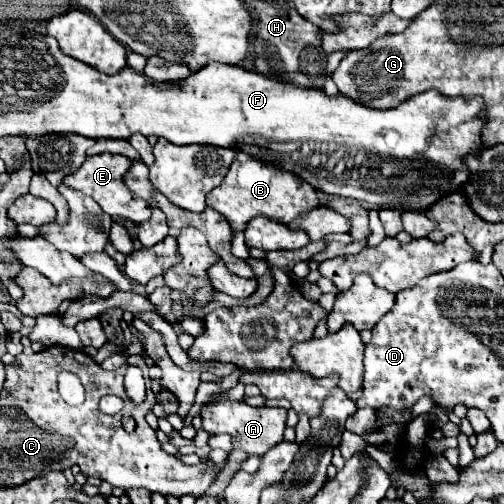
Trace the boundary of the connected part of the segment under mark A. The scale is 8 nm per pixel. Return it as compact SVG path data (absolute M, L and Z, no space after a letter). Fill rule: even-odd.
M217 400L201 408L203 430L209 434L231 434L233 446L245 450L247 454L265 454L275 444L283 442L285 418L287 418L285 408L269 408L269 406L253 408L245 402L233 402L233 400Z

